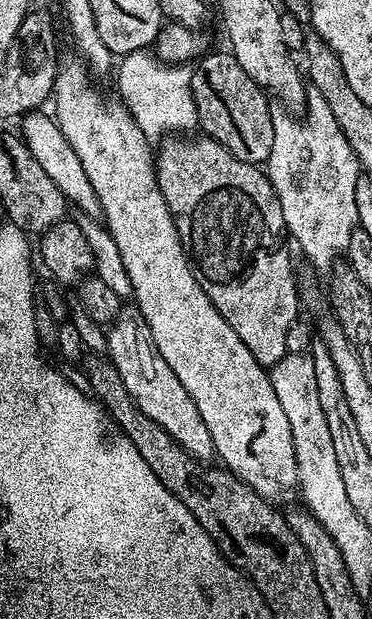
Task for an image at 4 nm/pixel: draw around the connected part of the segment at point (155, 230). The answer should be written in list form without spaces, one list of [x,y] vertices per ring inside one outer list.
[[[76,60],[60,62],[53,84],[52,112],[57,126],[63,135],[67,135],[67,143],[71,143],[75,155],[79,155],[79,163],[83,163],[83,171],[87,171],[87,180],[91,187],[95,187],[95,195],[99,195],[103,224],[119,247],[120,258],[131,279],[132,300],[137,300],[137,312],[143,315],[155,339],[155,347],[159,347],[159,355],[167,359],[171,371],[175,371],[179,383],[183,383],[187,395],[191,395],[195,407],[199,407],[199,415],[203,415],[203,423],[207,423],[207,431],[211,431],[214,454],[219,461],[221,457],[220,464],[247,483],[247,487],[254,489],[260,497],[277,499],[273,497],[281,497],[292,489],[294,492],[298,483],[291,423],[287,423],[283,403],[279,403],[275,387],[271,387],[266,366],[260,365],[255,355],[247,351],[243,339],[231,331],[231,323],[215,311],[215,303],[211,303],[203,287],[199,287],[189,255],[171,219],[171,211],[163,199],[163,191],[159,191],[155,155],[151,143],[143,131],[139,131],[139,123],[135,123],[131,111],[127,111],[116,96],[104,97],[93,86],[94,78],[89,66],[84,60]]]

